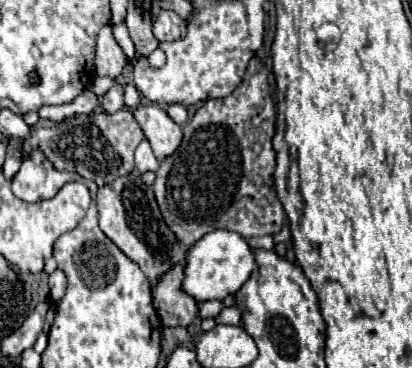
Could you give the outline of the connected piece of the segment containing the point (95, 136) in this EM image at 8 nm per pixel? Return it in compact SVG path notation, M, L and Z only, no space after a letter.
M126 108L114 114L80 114L64 122L38 120L38 124L32 126L32 136L24 142L24 156L28 154L28 148L36 148L36 144L40 144L42 152L48 156L48 160L52 160L52 164L56 164L56 168L78 172L82 178L104 186L116 180L116 176L126 176L134 170L134 150L144 138L142 128Z

